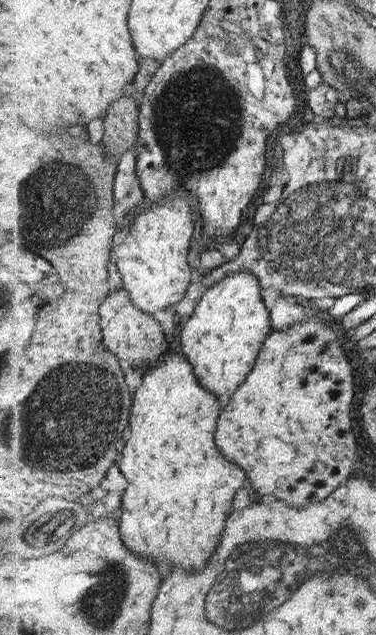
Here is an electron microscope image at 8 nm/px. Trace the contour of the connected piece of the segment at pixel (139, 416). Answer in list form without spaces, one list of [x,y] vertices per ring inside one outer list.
[[[170,352],[163,362],[155,364],[147,368],[145,371],[145,376],[143,378],[143,383],[141,387],[137,390],[137,395],[135,395],[135,417],[132,416],[131,419],[131,429],[132,435],[126,445],[122,450],[123,458],[119,460],[119,466],[125,472],[127,480],[129,480],[129,487],[125,492],[125,497],[123,497],[123,515],[121,516],[121,530],[123,540],[126,541],[127,546],[135,551],[141,551],[145,555],[153,555],[161,565],[169,563],[171,567],[177,567],[183,565],[185,569],[203,569],[207,567],[215,549],[219,549],[219,543],[221,543],[221,537],[225,533],[225,527],[227,527],[227,519],[229,519],[229,513],[233,511],[233,503],[235,503],[235,497],[237,493],[245,487],[245,481],[247,481],[247,471],[243,467],[239,467],[237,463],[225,459],[225,455],[221,453],[219,445],[217,445],[217,439],[215,439],[215,433],[217,433],[217,425],[219,425],[219,417],[223,413],[221,409],[221,399],[205,389],[201,385],[201,380],[199,376],[195,373],[195,365],[191,364],[189,358],[187,358],[185,352],[175,353]]]

